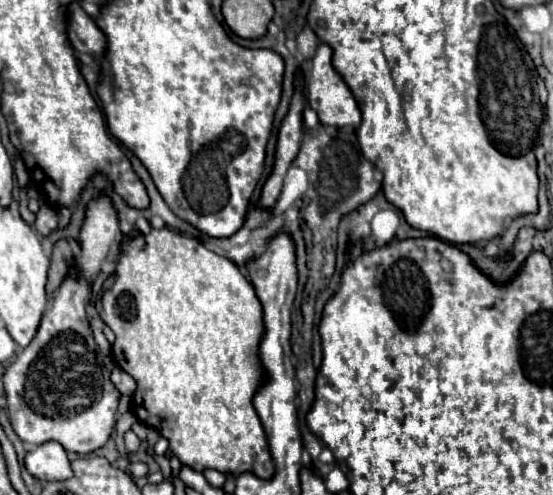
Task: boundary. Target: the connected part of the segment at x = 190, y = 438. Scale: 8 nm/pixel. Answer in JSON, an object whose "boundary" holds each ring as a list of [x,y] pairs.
{"boundary":[[[152,227],[150,233],[140,233],[140,231],[136,231],[136,235],[130,235],[126,243],[120,243],[120,247],[118,247],[118,265],[116,265],[114,277],[108,281],[108,285],[106,285],[104,291],[102,291],[102,313],[100,313],[102,321],[104,321],[104,323],[114,331],[114,335],[116,335],[116,343],[112,345],[112,355],[114,355],[118,367],[122,367],[122,369],[124,369],[128,375],[132,375],[132,377],[136,379],[136,383],[138,383],[138,389],[136,389],[134,395],[132,395],[132,411],[134,411],[134,415],[136,415],[142,423],[146,423],[146,425],[158,429],[160,435],[164,435],[164,437],[170,441],[170,447],[168,447],[166,457],[176,455],[182,463],[190,465],[190,467],[196,469],[196,471],[202,471],[202,469],[206,469],[206,467],[212,467],[212,469],[218,469],[218,471],[222,471],[222,473],[232,473],[232,475],[236,475],[236,477],[238,477],[240,473],[244,473],[244,471],[254,471],[258,477],[268,479],[268,477],[274,473],[274,465],[272,465],[272,459],[270,459],[270,451],[268,451],[268,443],[266,443],[266,435],[264,435],[262,423],[260,423],[260,419],[258,419],[258,415],[256,415],[256,411],[254,411],[254,407],[252,407],[252,397],[254,397],[254,391],[256,391],[256,387],[258,387],[258,383],[260,383],[260,377],[262,377],[262,367],[260,367],[260,363],[258,363],[258,341],[260,341],[262,331],[264,331],[264,325],[262,325],[262,305],[260,305],[260,301],[258,301],[258,297],[256,297],[256,293],[254,293],[250,281],[242,275],[242,271],[240,271],[230,259],[226,259],[226,257],[222,257],[222,255],[216,255],[214,251],[206,249],[200,241],[198,241],[198,243],[186,243],[186,239],[190,241],[190,239],[194,239],[194,237],[184,237],[184,235],[180,235],[178,231],[174,231],[174,229],[170,229],[170,227],[162,227],[162,229],[154,229],[154,227]]]}

